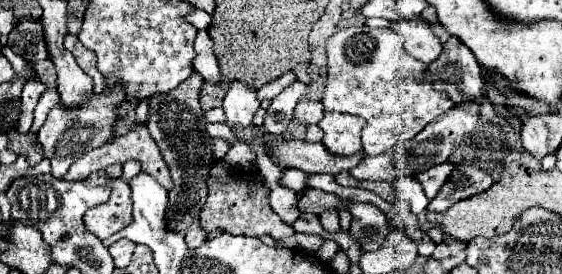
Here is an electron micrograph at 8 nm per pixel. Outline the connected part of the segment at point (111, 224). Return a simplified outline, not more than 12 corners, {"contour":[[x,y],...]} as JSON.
{"contour":[[116,178],[110,200],[84,214],[86,228],[108,238],[130,224],[130,186]]}

